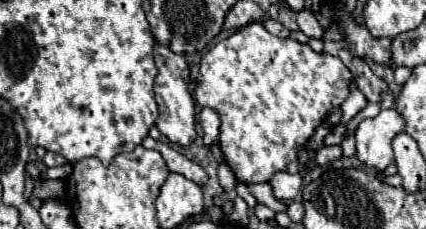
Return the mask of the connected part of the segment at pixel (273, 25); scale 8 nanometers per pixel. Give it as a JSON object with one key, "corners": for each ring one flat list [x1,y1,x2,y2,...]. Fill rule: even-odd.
{"corners":[[268,18,268,20,264,22,264,28,266,28,270,34,280,36,280,38,288,38,288,36,290,36,290,30,286,30,278,20,272,20,272,18]]}

